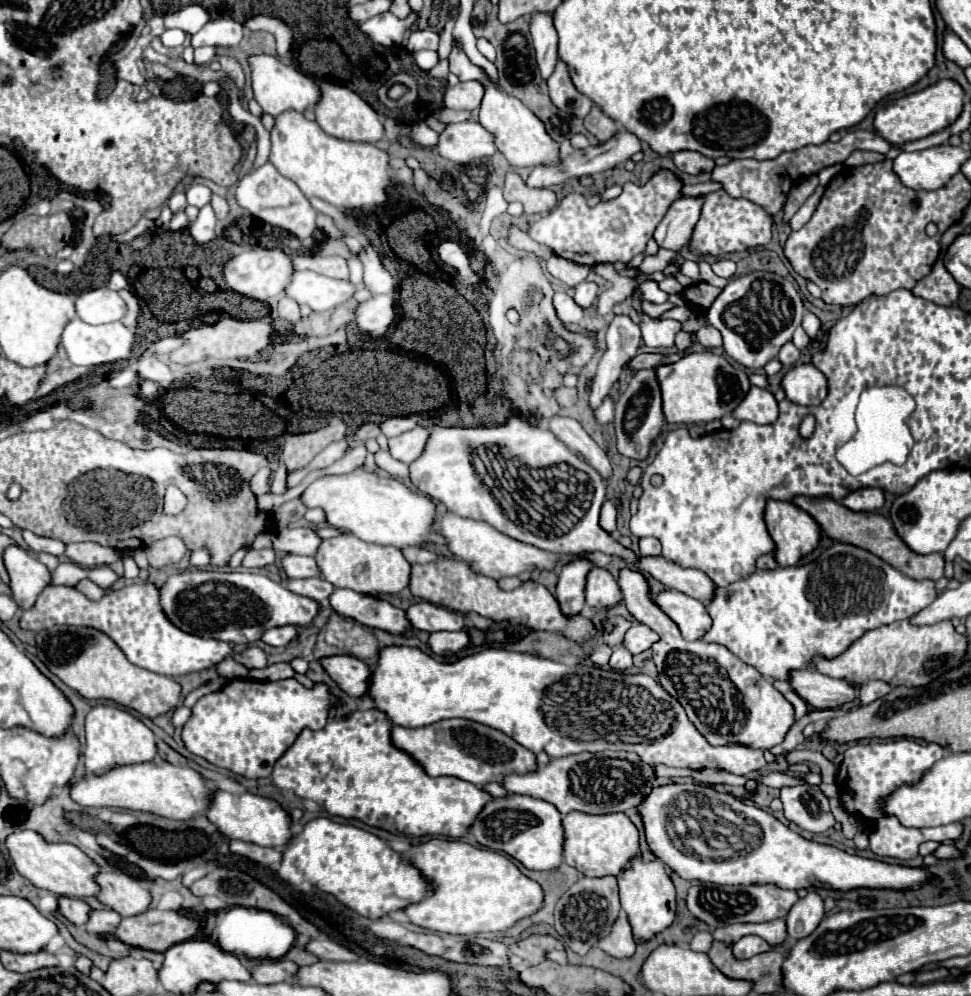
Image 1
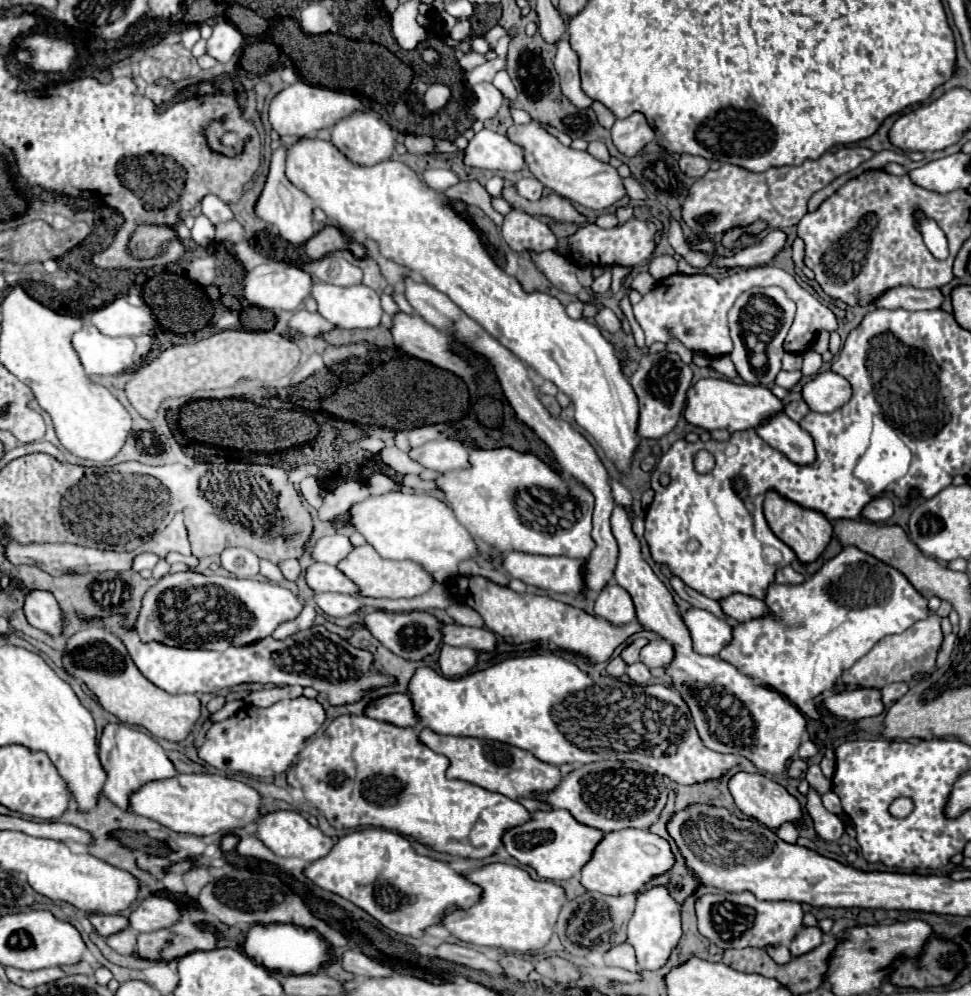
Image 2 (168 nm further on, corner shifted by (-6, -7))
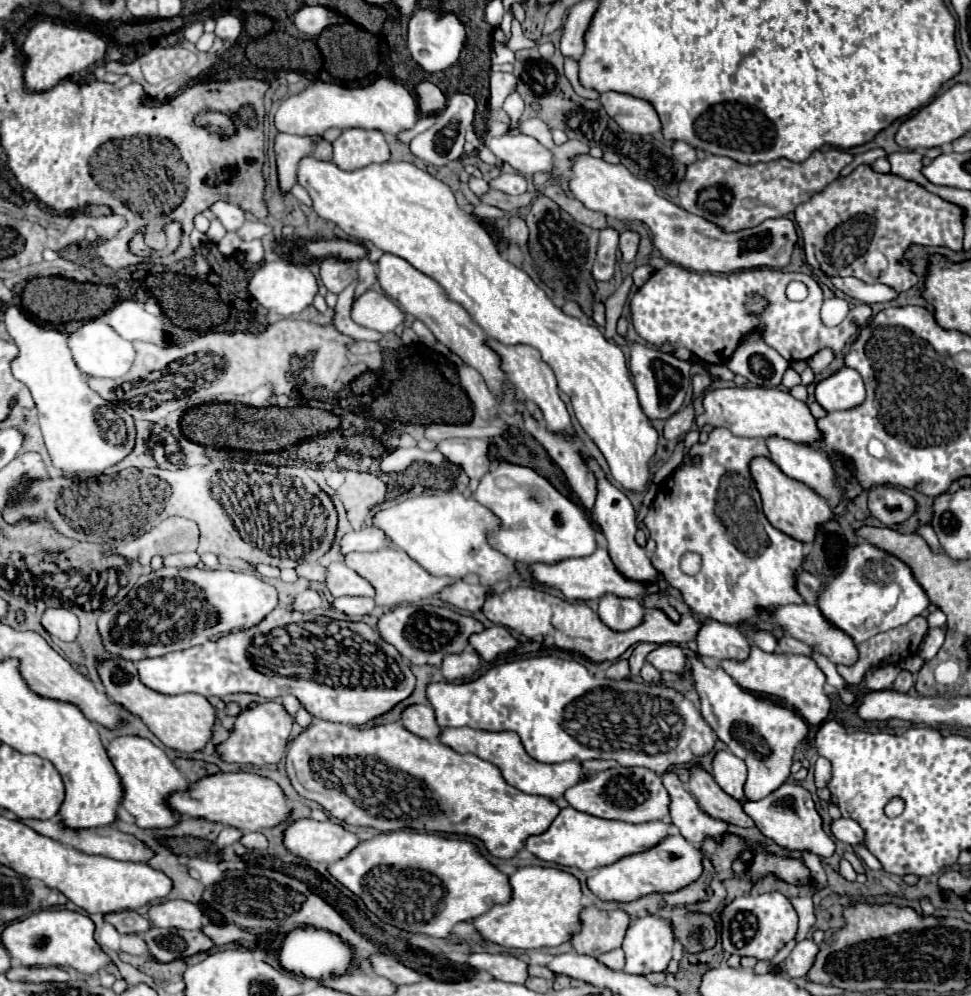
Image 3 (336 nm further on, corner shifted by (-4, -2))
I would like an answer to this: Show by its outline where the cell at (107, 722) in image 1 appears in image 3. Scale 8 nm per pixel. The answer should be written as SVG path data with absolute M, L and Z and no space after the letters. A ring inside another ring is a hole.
M117 737L109 743L107 755L117 769L123 783L123 807L137 819L143 829L169 829L179 823L177 815L169 807L167 799L171 793L189 791L189 781L181 777L181 771L171 763L163 749L153 745L149 739L141 737Z

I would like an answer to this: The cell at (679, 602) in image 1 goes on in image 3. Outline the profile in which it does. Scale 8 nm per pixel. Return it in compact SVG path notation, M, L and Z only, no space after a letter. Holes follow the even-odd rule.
M703 619L703 627L697 635L697 651L703 657L745 661L749 657L751 645L737 627Z

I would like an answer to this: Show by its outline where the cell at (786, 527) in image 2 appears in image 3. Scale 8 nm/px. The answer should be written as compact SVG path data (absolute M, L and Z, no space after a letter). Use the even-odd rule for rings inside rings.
M769 457L751 459L749 469L763 501L763 513L775 529L791 535L793 539L799 539L801 543L811 543L811 539L815 539L815 527L833 517L831 507L821 495L811 491L811 487L787 477Z

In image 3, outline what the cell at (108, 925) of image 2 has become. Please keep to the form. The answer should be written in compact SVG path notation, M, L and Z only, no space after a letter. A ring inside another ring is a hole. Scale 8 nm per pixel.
M121 911L105 915L105 921L115 925L119 933L145 933L151 929L151 921L135 911Z

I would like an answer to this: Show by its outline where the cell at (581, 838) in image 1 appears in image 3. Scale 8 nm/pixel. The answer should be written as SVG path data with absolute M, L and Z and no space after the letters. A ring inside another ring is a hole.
M669 835L667 839L663 839L663 843L659 843L659 847L653 847L651 851L643 851L639 855L629 855L619 859L613 865L605 865L599 867L595 875L589 875L587 885L591 889L591 893L595 897L599 897L601 901L615 901L615 903L629 903L629 901L637 901L649 893L673 893L679 891L691 883L695 883L703 873L703 851L699 845L689 843L683 835Z

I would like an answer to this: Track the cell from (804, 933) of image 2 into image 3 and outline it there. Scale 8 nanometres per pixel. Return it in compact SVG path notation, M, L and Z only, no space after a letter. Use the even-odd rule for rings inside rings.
M803 939L801 943L797 943L795 949L791 951L791 955L785 959L785 973L787 973L787 977L791 977L791 979L805 979L809 969L813 967L817 951L819 951L819 947L811 939Z

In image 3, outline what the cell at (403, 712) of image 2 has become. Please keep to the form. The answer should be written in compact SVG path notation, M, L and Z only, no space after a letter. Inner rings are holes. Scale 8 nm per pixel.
M413 705L403 713L403 725L429 741L437 741L441 735L441 727L435 721L435 713L431 705Z

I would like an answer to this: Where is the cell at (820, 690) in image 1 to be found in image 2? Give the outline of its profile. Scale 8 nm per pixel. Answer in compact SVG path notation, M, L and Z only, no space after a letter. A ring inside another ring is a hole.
M845 688L843 692L833 692L831 696L823 698L821 704L839 720L879 716L885 710L881 702L881 692L875 688Z

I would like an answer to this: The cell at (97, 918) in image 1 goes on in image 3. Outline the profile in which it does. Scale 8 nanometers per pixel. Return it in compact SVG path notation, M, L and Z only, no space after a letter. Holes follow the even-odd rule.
M123 935L121 937L121 951L131 953L131 955L141 955L141 957L151 957L149 947L141 935Z

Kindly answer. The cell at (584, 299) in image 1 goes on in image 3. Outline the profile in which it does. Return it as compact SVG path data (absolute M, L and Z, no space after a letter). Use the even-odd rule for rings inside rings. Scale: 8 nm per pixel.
M603 229L599 235L599 247L597 247L597 263L593 267L595 281L609 281L615 271L617 263L617 243L619 233L615 229Z

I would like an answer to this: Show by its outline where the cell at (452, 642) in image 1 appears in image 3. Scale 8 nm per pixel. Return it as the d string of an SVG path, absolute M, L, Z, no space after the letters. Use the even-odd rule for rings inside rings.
M463 651L461 655L447 655L447 659L441 665L441 671L447 681L467 679L479 669L479 663L481 657L475 651Z

